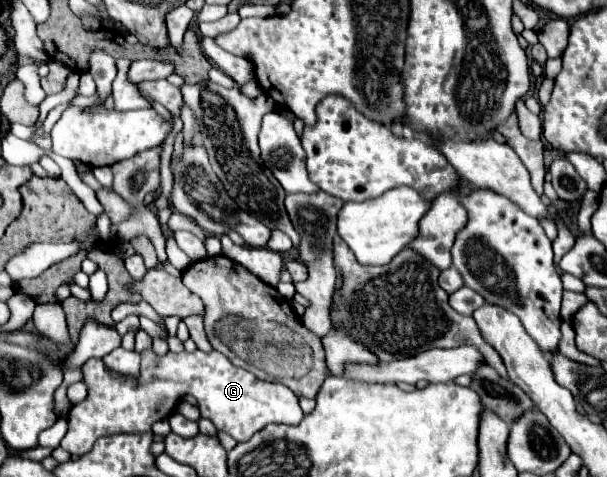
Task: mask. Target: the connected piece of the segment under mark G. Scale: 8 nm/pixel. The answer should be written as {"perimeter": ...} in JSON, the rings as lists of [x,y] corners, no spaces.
{"perimeter":[[[147,348],[141,352],[139,376],[113,372],[103,364],[103,360],[95,358],[85,362],[81,372],[83,384],[87,386],[87,398],[71,406],[67,414],[69,430],[61,440],[61,448],[73,456],[87,454],[101,436],[149,432],[157,420],[165,420],[173,414],[179,400],[187,394],[197,398],[201,416],[209,418],[217,430],[225,430],[237,442],[249,440],[267,424],[299,424],[303,420],[299,400],[287,386],[259,380],[255,374],[233,366],[227,356],[217,350],[195,350],[191,354],[167,352],[165,356],[155,356],[153,348]]]}

